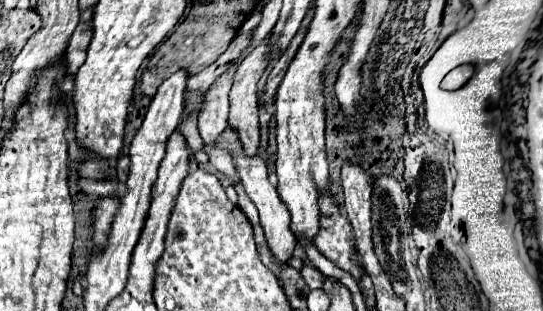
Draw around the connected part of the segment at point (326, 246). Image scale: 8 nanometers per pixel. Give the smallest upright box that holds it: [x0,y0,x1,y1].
[313,192,363,282]

